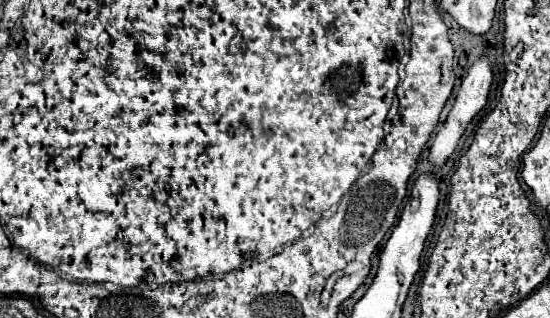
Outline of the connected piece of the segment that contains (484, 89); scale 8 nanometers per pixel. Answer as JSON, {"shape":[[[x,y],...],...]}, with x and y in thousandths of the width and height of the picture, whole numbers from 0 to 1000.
{"shape":[[[885,179],[867,186],[864,204],[853,217],[849,242],[842,248],[842,261],[838,261],[838,274],[835,274],[835,286],[831,286],[831,305],[827,305],[827,324],[824,324],[824,336],[820,336],[809,387],[798,399],[795,431],[791,431],[791,443],[787,443],[784,469],[780,469],[780,513],[784,513],[791,531],[802,531],[802,525],[813,513],[813,500],[816,500],[820,481],[827,475],[838,425],[845,418],[845,399],[853,393],[853,381],[882,336],[885,305],[889,305],[893,255],[896,255],[896,230],[893,230],[893,198],[889,198],[889,186],[885,186]]]}

